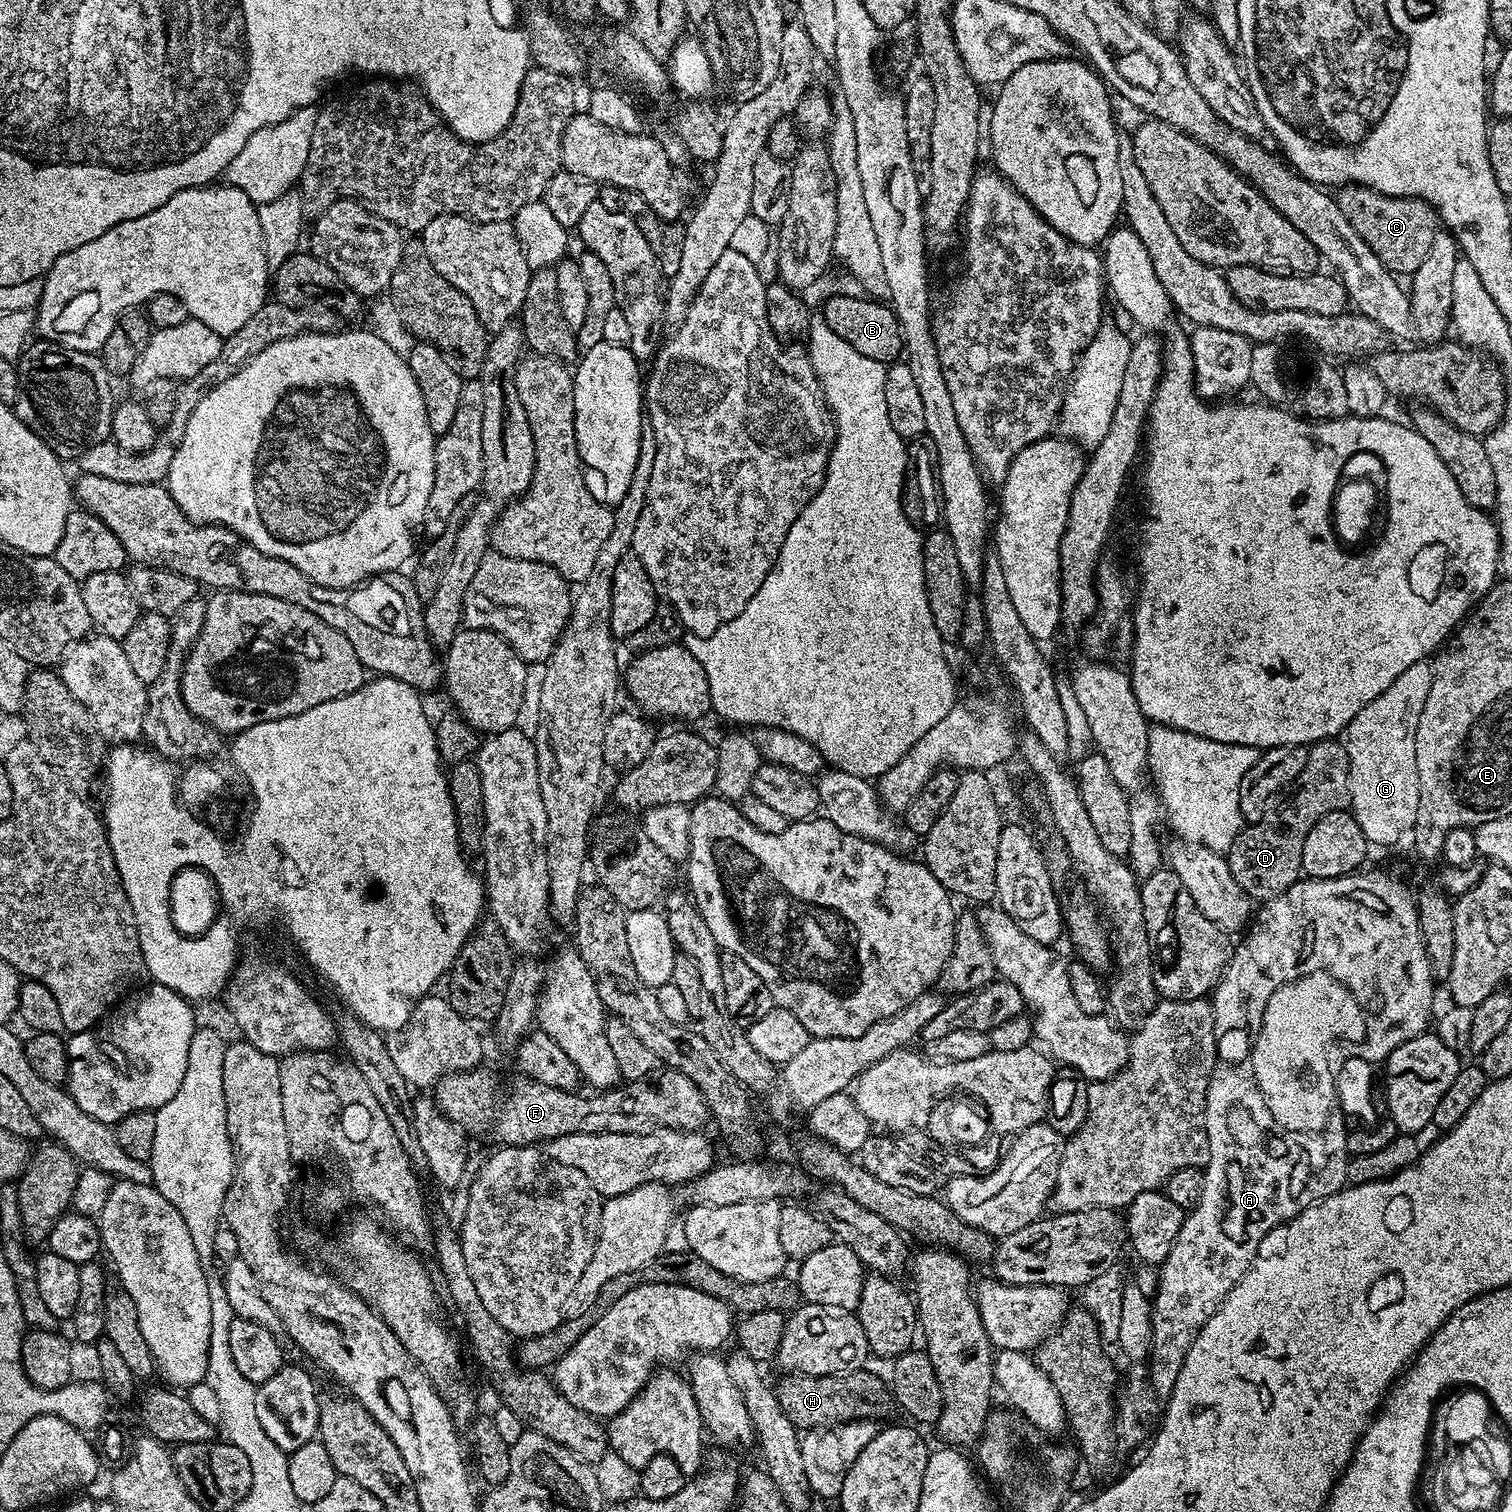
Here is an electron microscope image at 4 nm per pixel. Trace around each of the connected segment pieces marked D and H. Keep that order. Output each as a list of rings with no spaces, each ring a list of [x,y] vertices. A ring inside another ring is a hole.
[[[1339,739],[1320,740],[1306,754],[1306,766],[1298,778],[1280,793],[1278,799],[1258,822],[1241,828],[1229,846],[1226,859],[1234,882],[1253,901],[1278,898],[1302,876],[1302,842],[1314,830],[1314,822],[1331,812],[1349,807],[1348,752]]]
[[[869,1370],[843,1372],[840,1376],[783,1375],[775,1385],[775,1394],[790,1422],[802,1432],[811,1428],[832,1428],[851,1420],[879,1421],[894,1408],[889,1385]]]

